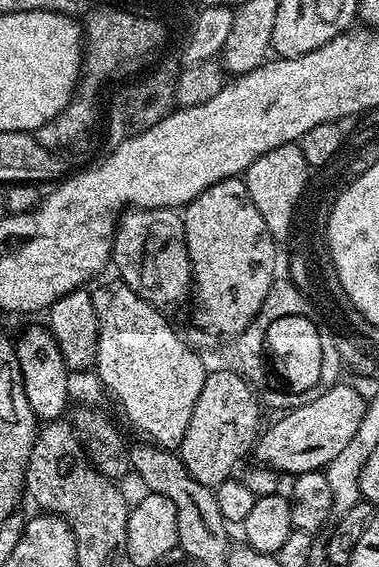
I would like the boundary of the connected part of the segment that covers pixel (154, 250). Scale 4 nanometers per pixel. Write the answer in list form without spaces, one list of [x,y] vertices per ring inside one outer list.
[[[145,207],[129,209],[120,216],[116,225],[116,235],[112,239],[111,266],[116,266],[119,282],[125,283],[138,297],[142,297],[157,309],[176,307],[187,295],[194,291],[192,282],[192,262],[186,245],[184,221],[179,210],[170,207]]]

